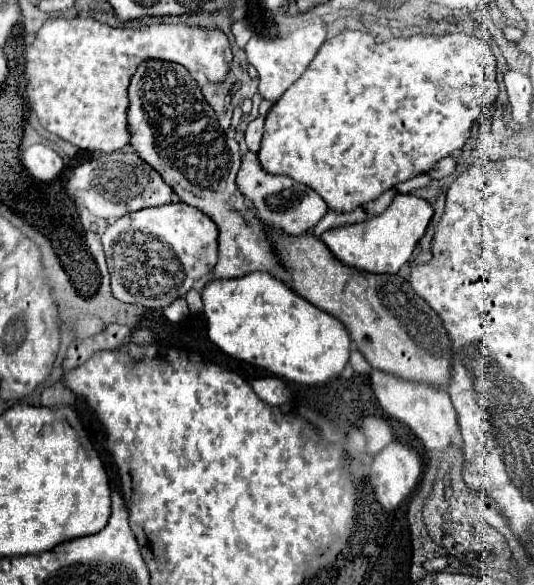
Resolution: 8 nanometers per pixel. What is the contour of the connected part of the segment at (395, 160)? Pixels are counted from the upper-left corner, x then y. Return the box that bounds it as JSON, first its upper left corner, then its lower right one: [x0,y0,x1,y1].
[257,30,497,212]

